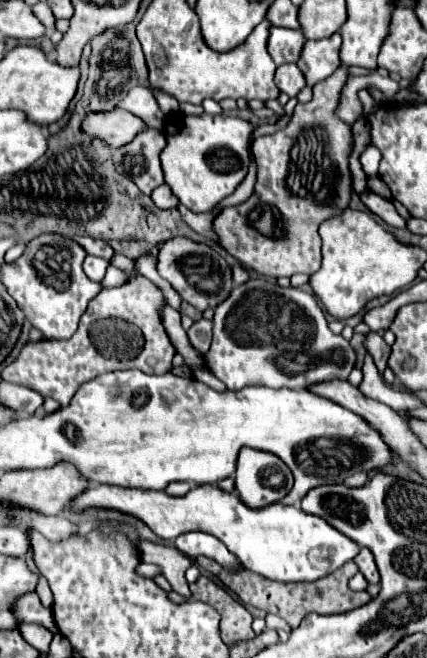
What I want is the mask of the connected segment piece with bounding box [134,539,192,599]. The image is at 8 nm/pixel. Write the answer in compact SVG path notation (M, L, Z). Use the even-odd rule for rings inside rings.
M138 539L138 543L134 543L134 545L138 549L138 559L142 563L158 565L162 569L162 575L172 585L172 591L190 599L191 591L188 589L188 581L184 577L186 569L192 565L190 557L180 553L176 547L156 545L156 543L150 543L150 541L140 541Z

